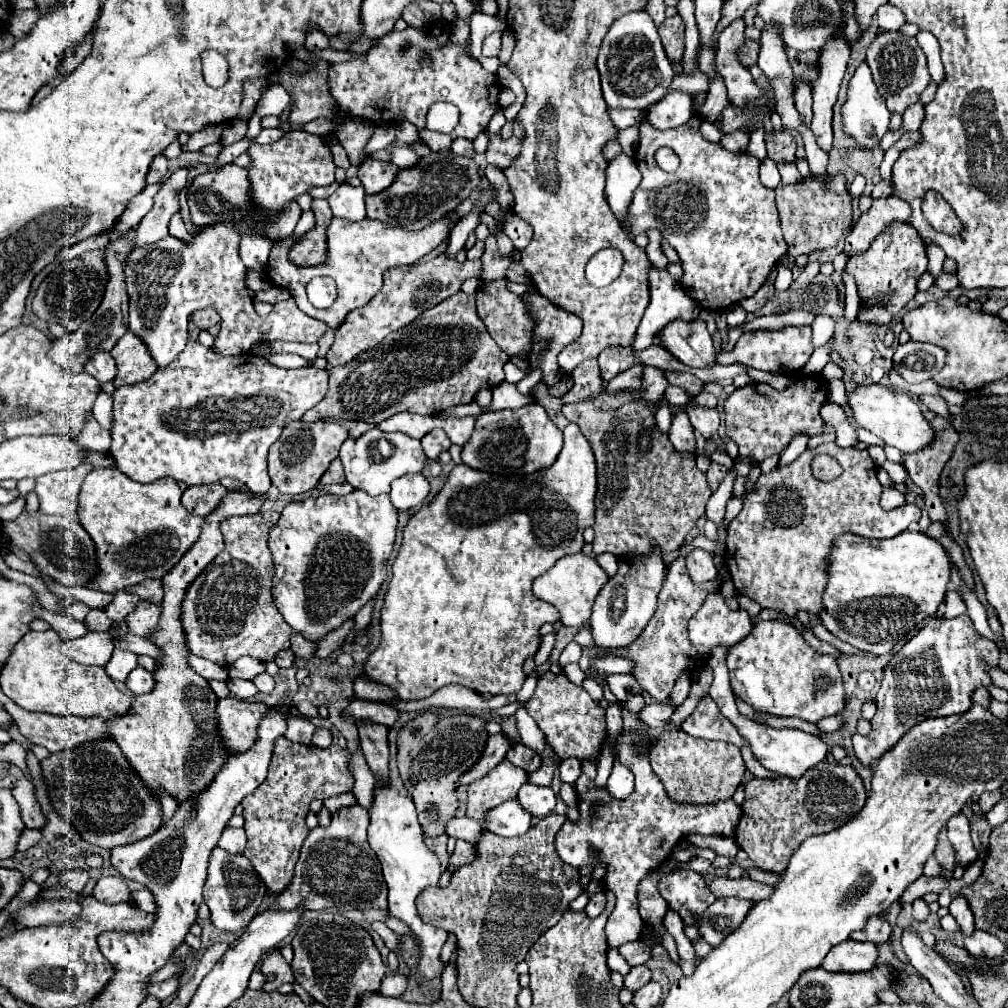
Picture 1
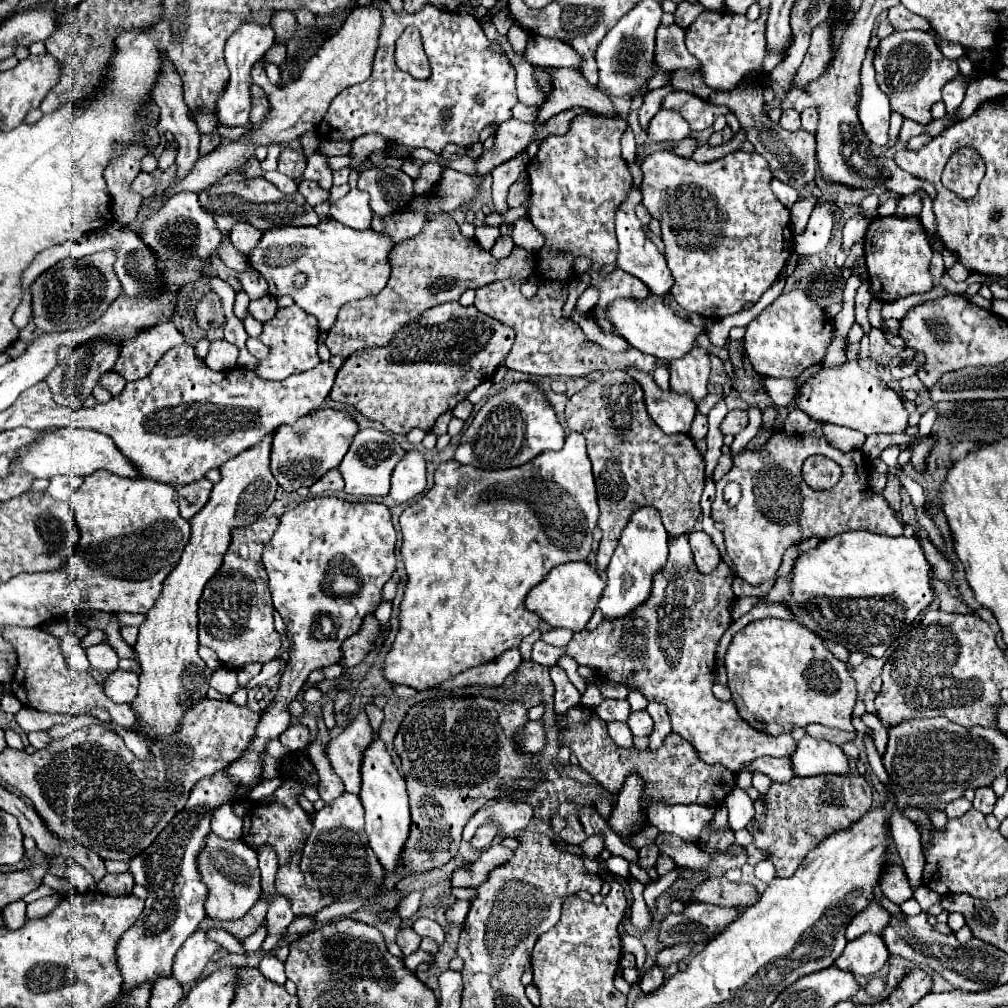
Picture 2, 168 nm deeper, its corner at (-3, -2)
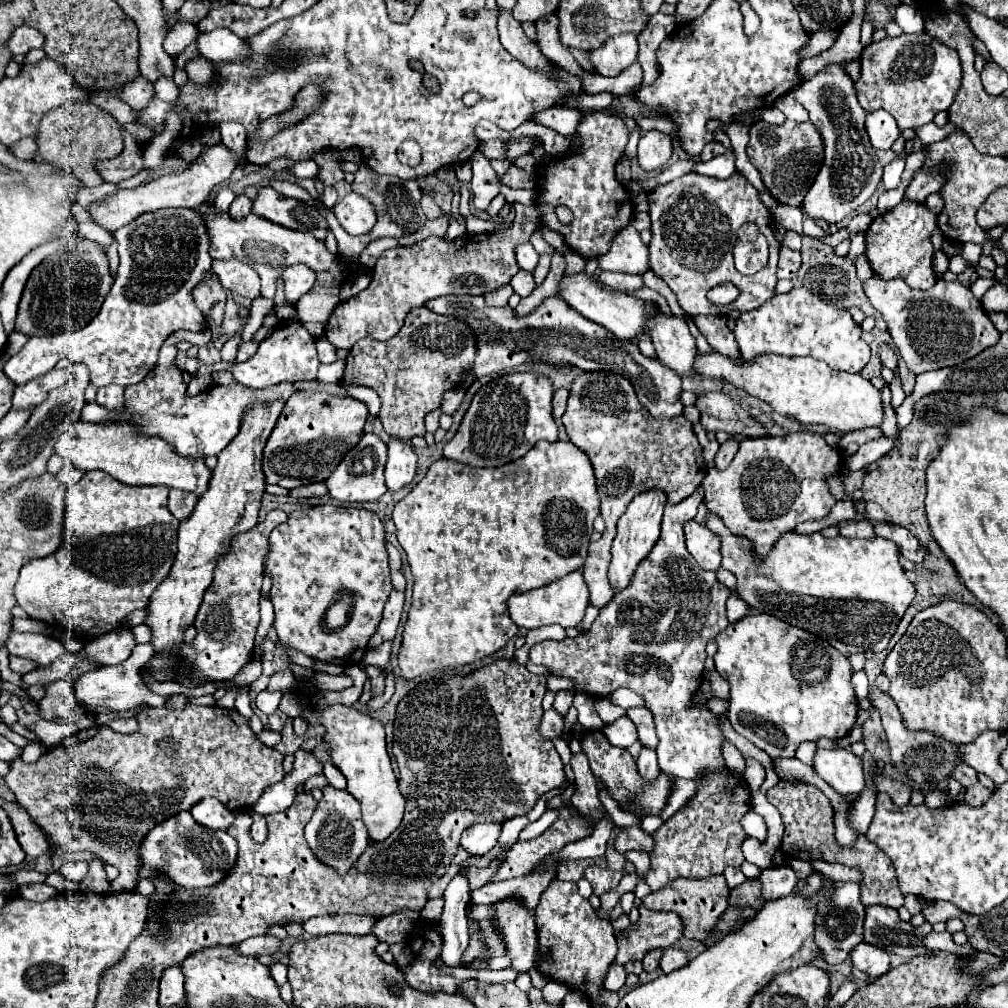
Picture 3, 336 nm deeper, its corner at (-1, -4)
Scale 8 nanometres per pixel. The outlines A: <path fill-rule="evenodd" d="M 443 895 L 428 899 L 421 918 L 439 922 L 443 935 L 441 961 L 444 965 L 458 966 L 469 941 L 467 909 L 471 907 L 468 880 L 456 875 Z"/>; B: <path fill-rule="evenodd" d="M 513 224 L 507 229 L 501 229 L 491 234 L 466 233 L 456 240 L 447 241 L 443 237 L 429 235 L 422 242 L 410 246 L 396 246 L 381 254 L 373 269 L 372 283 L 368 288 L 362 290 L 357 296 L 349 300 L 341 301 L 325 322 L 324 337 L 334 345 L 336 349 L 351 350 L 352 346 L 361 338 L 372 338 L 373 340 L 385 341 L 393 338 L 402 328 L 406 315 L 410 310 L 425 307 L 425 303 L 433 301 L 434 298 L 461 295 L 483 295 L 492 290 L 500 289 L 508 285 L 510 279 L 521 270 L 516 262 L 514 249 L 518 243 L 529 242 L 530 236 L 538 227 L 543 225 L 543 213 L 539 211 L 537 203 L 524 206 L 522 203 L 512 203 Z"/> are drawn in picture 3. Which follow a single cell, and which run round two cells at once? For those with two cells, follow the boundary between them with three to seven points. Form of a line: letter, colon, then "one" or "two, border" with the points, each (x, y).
A: two, border (443, 895), (443, 910), (439, 921)
B: one

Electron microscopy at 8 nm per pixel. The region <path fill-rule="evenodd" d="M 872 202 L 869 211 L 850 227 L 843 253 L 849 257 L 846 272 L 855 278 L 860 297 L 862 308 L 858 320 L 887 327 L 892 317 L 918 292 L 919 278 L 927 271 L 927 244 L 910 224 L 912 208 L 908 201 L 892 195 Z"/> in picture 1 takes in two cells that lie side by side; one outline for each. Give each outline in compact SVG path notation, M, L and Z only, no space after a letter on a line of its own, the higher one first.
M892 195L888 198L876 198L868 212L861 214L857 223L850 227L845 237L846 257L864 254L868 246L881 231L893 222L912 222L912 208L909 202Z
M898 221L884 228L864 254L849 257L846 272L855 278L862 306L858 315L861 323L887 327L892 317L914 298L919 278L927 271L926 246L912 224Z

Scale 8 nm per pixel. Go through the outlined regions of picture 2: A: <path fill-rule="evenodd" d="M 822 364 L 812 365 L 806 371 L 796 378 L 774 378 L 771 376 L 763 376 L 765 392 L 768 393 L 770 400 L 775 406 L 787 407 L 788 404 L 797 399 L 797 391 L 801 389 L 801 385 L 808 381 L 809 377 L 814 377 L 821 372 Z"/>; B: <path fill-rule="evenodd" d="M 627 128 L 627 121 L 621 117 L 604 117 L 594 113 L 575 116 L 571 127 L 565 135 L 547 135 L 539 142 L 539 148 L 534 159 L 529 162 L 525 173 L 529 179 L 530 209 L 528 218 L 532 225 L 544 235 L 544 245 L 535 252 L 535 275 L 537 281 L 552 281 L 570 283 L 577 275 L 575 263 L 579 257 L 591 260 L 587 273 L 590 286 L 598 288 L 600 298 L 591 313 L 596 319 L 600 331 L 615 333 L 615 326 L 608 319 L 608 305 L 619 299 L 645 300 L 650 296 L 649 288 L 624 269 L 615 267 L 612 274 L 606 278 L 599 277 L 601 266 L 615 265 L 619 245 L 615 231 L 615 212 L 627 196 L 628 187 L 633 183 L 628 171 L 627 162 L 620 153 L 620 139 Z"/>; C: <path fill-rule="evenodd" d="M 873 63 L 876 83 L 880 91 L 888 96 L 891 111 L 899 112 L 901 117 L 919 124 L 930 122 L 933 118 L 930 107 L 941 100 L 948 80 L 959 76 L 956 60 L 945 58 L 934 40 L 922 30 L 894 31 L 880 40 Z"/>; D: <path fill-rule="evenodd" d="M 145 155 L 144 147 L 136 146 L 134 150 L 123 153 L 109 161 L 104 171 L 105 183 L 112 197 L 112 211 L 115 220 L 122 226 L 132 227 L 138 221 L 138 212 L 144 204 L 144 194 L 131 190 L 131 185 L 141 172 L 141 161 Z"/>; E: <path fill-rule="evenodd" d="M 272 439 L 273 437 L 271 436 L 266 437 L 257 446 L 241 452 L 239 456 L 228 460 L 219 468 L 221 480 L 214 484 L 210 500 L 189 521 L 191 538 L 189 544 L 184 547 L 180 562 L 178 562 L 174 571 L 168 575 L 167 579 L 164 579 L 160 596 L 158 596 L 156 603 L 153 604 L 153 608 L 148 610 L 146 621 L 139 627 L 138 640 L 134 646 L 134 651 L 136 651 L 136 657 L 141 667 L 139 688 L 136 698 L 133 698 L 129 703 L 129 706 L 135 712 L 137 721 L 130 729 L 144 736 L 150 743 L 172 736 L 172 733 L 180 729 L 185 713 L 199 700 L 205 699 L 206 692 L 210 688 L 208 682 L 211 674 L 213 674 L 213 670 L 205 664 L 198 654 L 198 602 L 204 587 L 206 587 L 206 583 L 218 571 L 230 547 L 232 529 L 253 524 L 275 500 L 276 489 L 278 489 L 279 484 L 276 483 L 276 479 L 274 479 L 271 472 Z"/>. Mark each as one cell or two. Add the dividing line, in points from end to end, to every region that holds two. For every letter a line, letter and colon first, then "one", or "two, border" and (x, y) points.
A: one
B: one
C: one
D: one
E: one

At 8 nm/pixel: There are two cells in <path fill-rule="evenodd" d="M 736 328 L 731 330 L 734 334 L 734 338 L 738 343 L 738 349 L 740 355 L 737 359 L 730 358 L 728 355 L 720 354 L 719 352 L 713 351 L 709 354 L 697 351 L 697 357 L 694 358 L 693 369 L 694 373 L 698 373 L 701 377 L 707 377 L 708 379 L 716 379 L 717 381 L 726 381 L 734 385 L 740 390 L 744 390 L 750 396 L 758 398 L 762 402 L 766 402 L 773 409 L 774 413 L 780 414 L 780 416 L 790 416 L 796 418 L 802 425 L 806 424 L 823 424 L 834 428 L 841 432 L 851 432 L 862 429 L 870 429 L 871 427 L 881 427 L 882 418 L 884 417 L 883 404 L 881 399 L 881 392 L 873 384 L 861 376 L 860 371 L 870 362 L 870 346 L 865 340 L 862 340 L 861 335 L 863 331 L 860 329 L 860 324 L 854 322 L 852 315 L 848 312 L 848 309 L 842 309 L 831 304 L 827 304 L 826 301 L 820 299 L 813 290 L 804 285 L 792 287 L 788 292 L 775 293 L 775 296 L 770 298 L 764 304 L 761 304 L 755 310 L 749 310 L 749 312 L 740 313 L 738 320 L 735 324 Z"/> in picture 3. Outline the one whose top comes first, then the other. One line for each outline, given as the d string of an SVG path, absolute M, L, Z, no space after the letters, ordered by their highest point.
M804 285L792 287L782 294L775 293L755 310L740 313L735 325L731 332L743 358L768 354L811 357L826 362L832 370L849 373L860 373L871 363L871 348L862 340L860 324L854 322L848 309L827 304Z
M697 351L693 369L694 373L698 373L701 377L730 382L730 384L744 390L750 396L769 404L774 409L774 413L796 418L802 425L823 424L845 433L870 429L871 427L881 427L882 425L884 411L881 392L878 388L859 373L832 370L826 362L811 357L787 357L779 354L768 354L758 355L751 359L738 355L737 359L733 359L716 351L709 354Z

